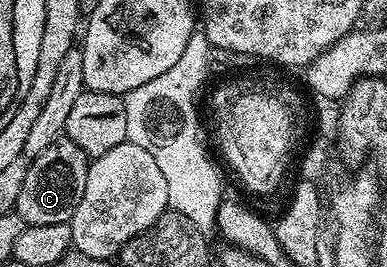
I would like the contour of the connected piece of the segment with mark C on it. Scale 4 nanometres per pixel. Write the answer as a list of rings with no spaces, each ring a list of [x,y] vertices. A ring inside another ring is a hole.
[[[64,135],[59,137],[52,147],[27,164],[24,187],[20,187],[16,211],[27,225],[69,222],[70,216],[76,211],[76,203],[80,203],[80,195],[84,195],[84,183],[88,179],[89,170],[90,161],[86,153]]]

